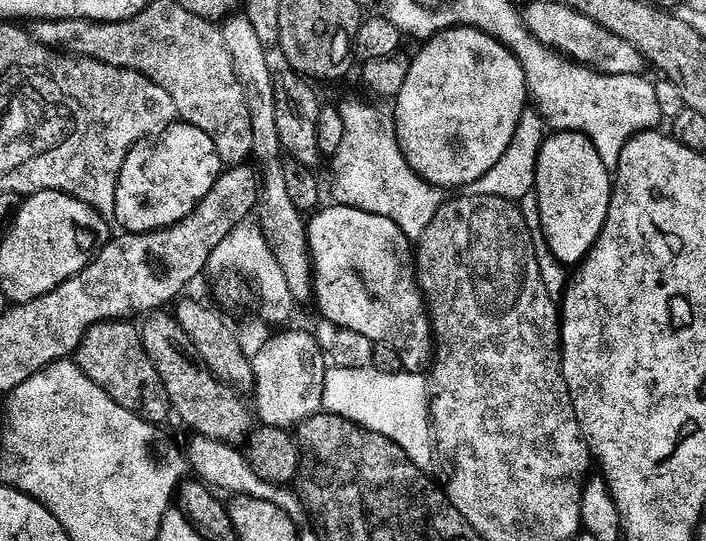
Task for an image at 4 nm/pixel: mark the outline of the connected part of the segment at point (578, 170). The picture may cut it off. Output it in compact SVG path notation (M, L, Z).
M556 132L543 141L540 156L537 158L536 187L534 201L540 211L540 228L544 231L544 240L556 260L564 264L583 265L590 253L600 241L608 221L608 211L612 209L614 195L613 173L603 164L592 140L582 132Z

